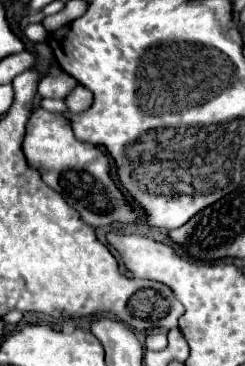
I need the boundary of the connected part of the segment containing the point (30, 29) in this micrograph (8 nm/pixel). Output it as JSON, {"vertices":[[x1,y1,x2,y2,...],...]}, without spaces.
{"vertices":[[30,23,24,33,26,33,28,41,44,41,46,39,46,29,42,27,42,23]]}

